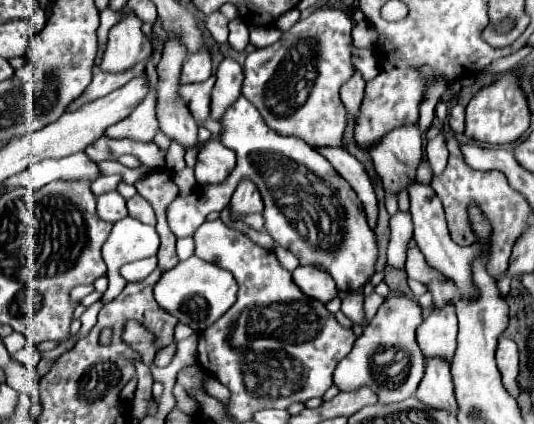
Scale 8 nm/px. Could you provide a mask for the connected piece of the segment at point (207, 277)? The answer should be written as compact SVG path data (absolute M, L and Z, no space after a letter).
M190 256L188 260L184 262L178 262L172 270L164 272L162 278L158 280L158 284L154 286L154 298L156 302L172 316L178 318L178 322L182 324L188 324L196 334L200 334L202 330L206 330L208 326L212 326L224 312L228 312L234 302L236 302L236 292L238 292L238 284L234 280L234 276L228 272L228 270L222 270L210 262L204 262L200 260L198 256Z

